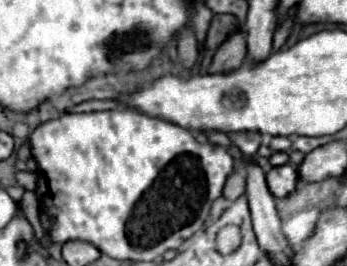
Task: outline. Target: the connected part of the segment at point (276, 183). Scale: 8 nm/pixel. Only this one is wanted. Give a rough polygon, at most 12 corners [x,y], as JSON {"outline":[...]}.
{"outline":[[291,164],[271,168],[267,184],[275,198],[297,190],[299,172]]}

